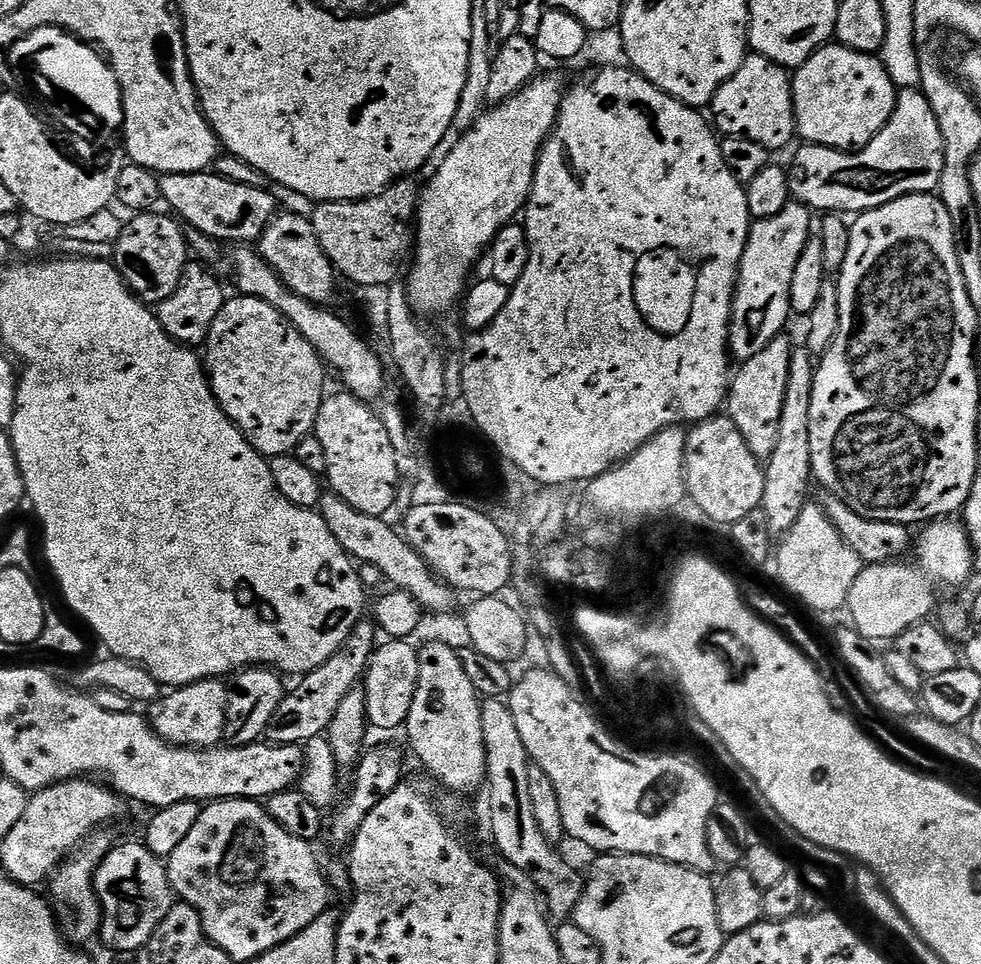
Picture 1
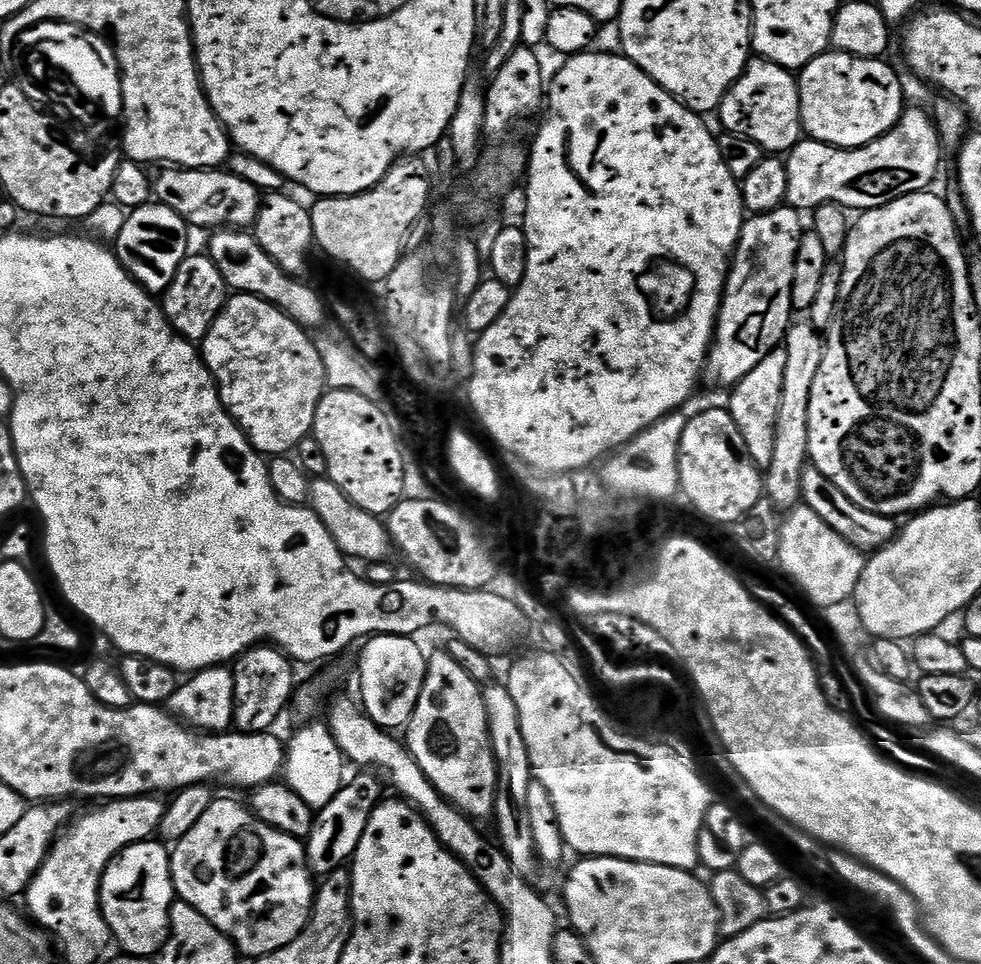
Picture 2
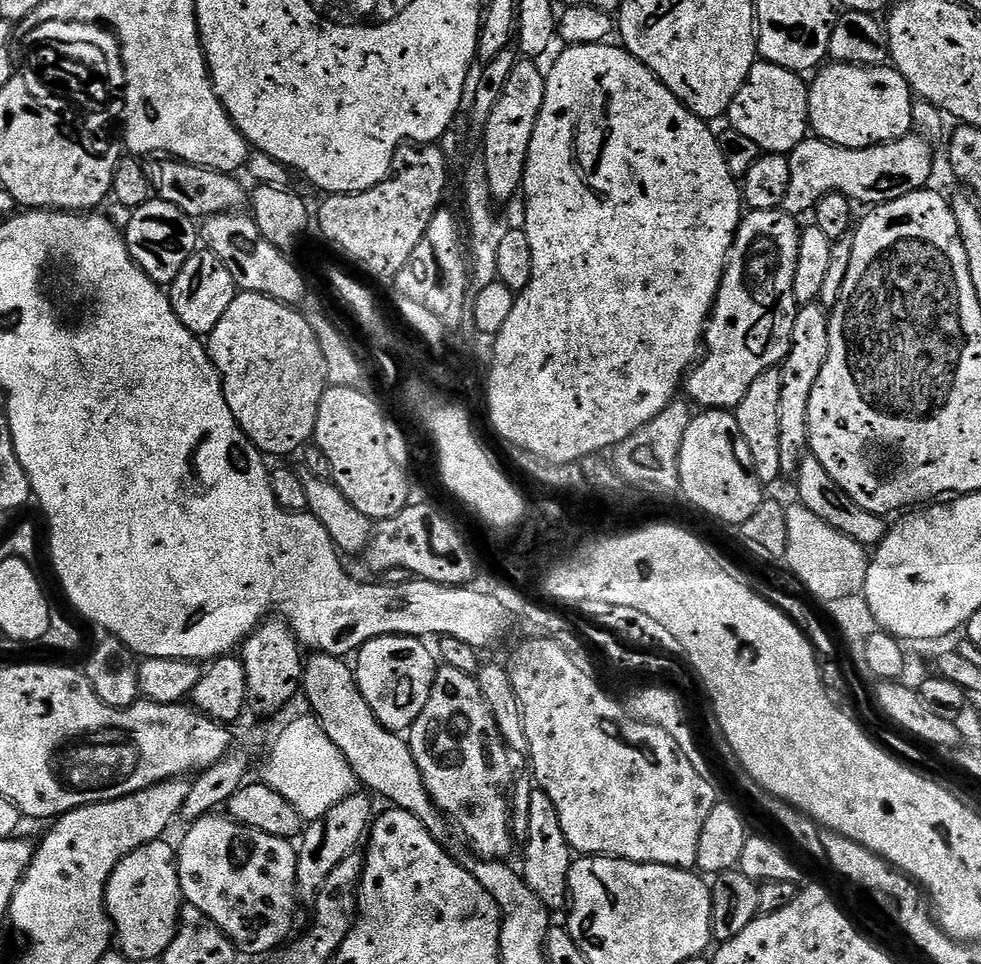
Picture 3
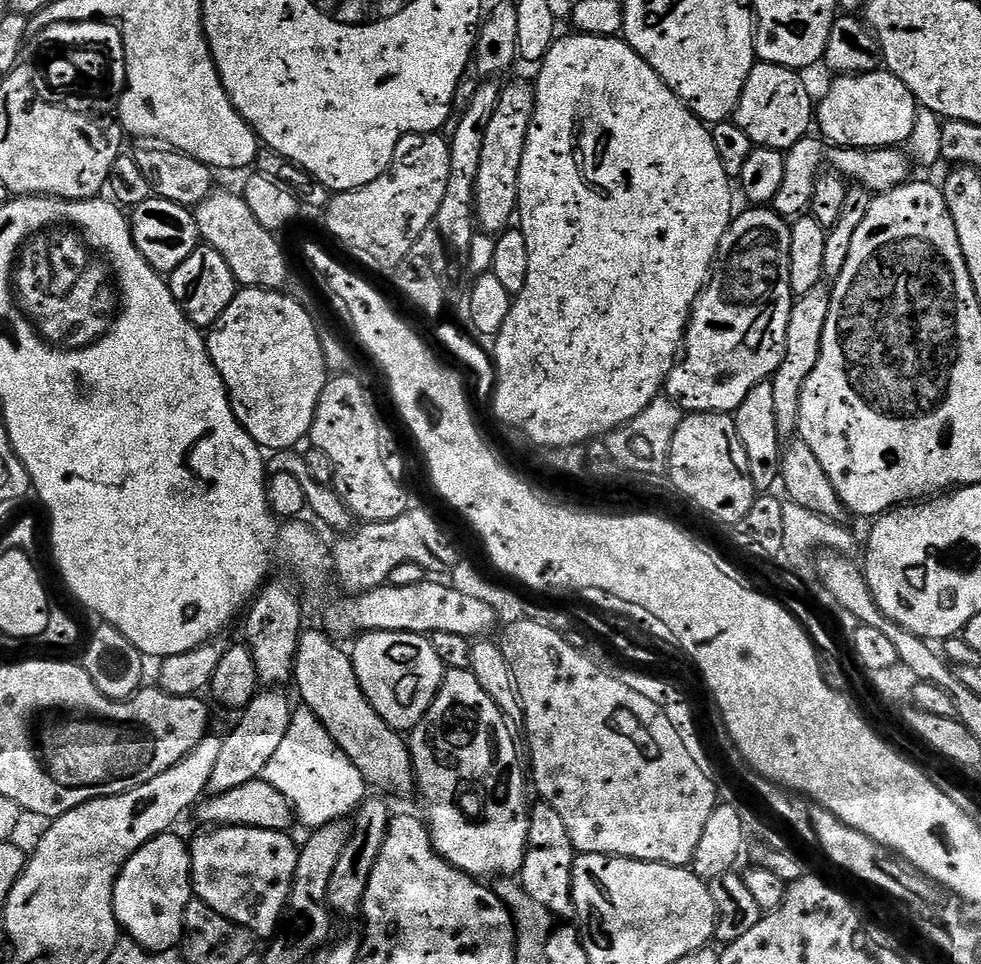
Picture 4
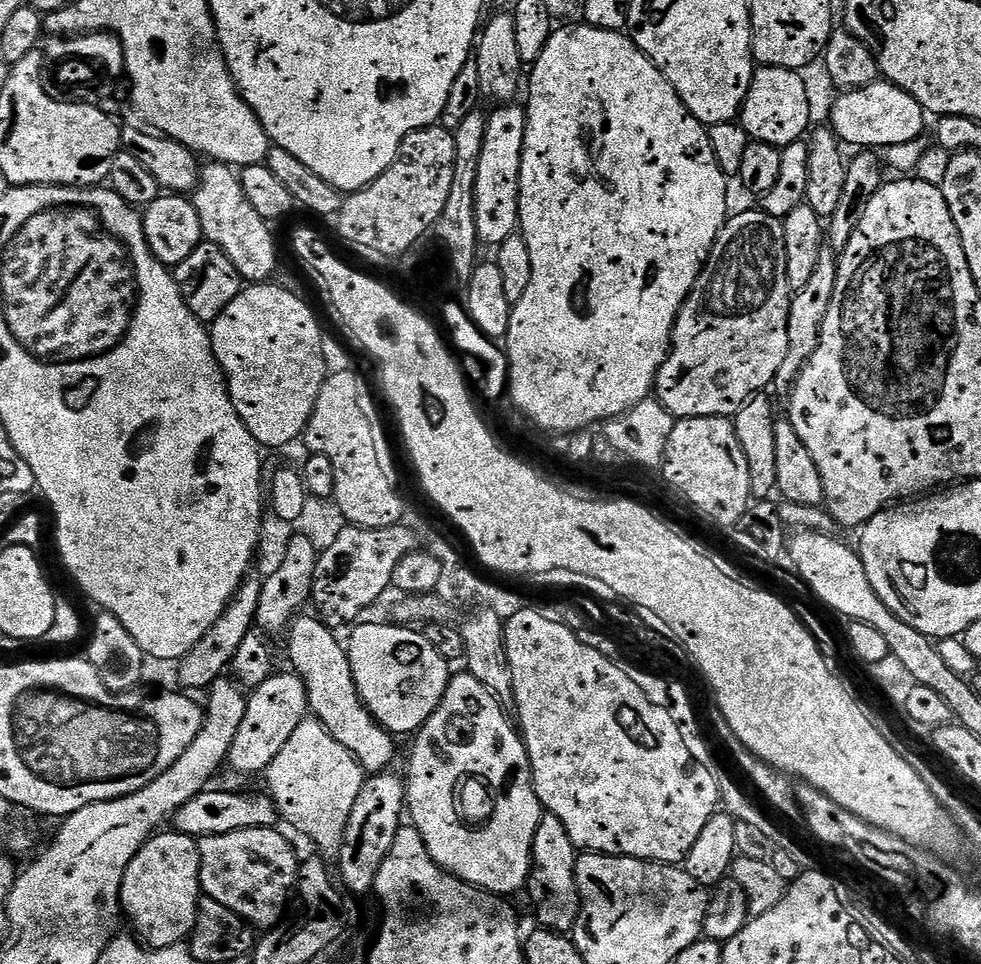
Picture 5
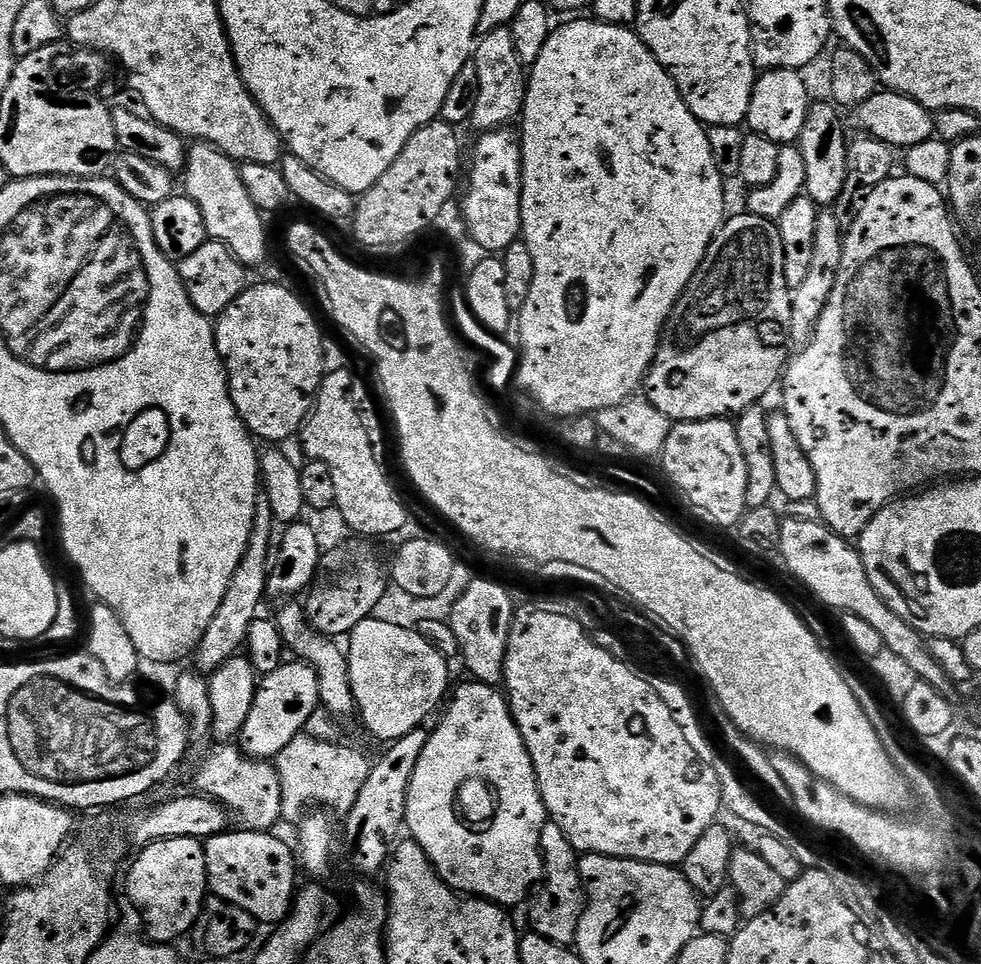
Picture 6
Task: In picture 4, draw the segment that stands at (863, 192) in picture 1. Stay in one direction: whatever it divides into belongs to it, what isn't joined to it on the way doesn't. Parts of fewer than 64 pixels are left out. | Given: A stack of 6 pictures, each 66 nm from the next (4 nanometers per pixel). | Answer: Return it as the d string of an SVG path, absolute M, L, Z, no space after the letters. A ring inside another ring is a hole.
M805 138L787 149L784 161L786 162L786 174L782 177L782 186L778 194L774 194L770 205L773 212L785 218L795 218L809 211L812 195L814 194L814 182L821 175L824 163L829 160L831 167L849 181L855 182L859 187L867 188L873 194L889 192L898 186L909 183L908 166L910 160L899 147L873 148L861 150L858 148L829 147L823 139Z

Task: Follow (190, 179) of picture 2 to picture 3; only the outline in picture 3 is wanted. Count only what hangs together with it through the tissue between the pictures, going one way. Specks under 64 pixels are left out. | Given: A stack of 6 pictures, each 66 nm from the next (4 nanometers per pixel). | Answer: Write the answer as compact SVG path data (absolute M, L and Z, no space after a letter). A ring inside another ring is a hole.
M152 158L143 165L145 176L155 199L178 206L187 216L207 218L220 216L223 212L236 212L239 204L246 200L246 188L236 181L235 175L200 168L175 158Z

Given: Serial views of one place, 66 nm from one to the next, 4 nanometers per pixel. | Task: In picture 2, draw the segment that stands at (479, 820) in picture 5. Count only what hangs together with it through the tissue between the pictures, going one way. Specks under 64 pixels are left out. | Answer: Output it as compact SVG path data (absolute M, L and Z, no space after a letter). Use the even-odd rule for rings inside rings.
M446 650L428 656L428 669L418 698L418 706L406 725L406 747L426 778L445 796L459 812L469 818L493 815L496 807L496 759L490 742L490 730L486 722L486 702L481 685L476 683Z

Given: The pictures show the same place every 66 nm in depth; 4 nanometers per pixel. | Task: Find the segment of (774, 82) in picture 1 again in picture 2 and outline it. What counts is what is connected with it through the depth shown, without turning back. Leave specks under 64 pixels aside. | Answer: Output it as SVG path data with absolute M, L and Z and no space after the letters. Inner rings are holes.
M763 58L749 59L744 73L722 98L718 109L725 133L750 138L768 154L787 154L802 139L800 86L791 71Z

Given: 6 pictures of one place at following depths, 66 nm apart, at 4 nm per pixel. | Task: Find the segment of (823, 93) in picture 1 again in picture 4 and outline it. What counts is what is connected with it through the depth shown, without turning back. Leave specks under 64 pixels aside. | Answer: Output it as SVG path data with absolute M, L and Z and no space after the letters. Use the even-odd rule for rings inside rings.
M877 70L867 72L861 76L836 76L833 84L824 92L824 97L819 97L814 108L814 120L820 124L819 135L829 145L838 148L858 148L871 150L873 148L895 148L904 146L914 130L918 105L905 86L893 72Z

